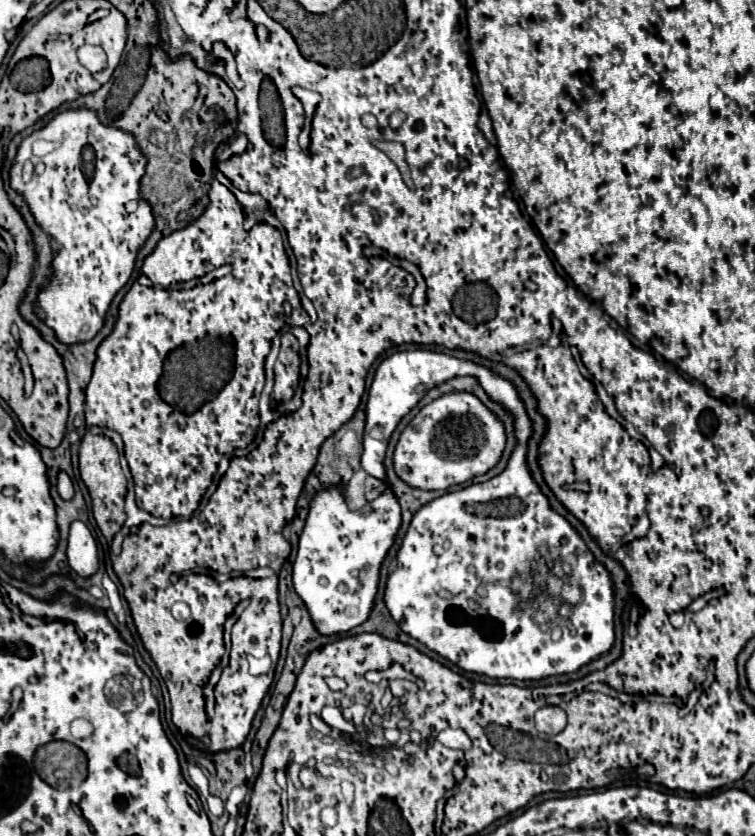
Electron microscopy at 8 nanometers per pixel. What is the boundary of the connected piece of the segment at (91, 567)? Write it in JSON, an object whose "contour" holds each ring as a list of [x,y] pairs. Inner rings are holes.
{"contour":[[[75,520],[70,525],[66,556],[70,568],[78,576],[90,578],[92,574],[98,572],[96,542],[94,542],[90,530],[86,528],[86,524],[80,520]],[[80,532],[86,532],[86,534],[80,534]]]}

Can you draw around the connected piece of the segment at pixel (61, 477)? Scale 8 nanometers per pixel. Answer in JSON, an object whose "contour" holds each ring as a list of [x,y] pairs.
{"contour":[[[64,472],[58,474],[58,494],[64,500],[72,499],[75,494],[74,488],[72,488],[72,482],[70,482],[68,474],[64,474]]]}

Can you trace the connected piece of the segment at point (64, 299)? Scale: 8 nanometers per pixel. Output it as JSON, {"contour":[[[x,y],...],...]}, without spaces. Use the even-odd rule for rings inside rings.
{"contour":[[[68,108],[56,114],[54,120],[50,120],[42,130],[32,132],[18,146],[18,154],[10,168],[10,186],[26,200],[36,224],[60,246],[58,250],[54,250],[54,258],[52,258],[54,274],[42,286],[34,304],[34,312],[40,318],[40,308],[42,308],[44,314],[40,320],[54,330],[56,338],[62,344],[72,346],[72,344],[90,342],[102,330],[106,312],[114,296],[132,278],[138,252],[156,228],[150,205],[145,200],[139,199],[140,179],[145,174],[145,170],[146,156],[138,148],[136,136],[128,130],[102,124],[98,120],[98,114],[86,108]],[[40,138],[54,142],[56,148],[54,152],[44,156],[44,166],[46,166],[44,174],[36,176],[40,180],[31,180],[35,166],[40,162],[40,158],[32,154],[32,144],[34,140]]]}

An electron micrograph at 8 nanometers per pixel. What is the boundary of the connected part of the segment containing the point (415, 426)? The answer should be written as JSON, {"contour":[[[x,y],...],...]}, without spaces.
{"contour":[[[448,392],[426,404],[404,428],[394,450],[396,474],[414,488],[446,490],[484,476],[494,468],[506,448],[506,430],[472,392]]]}

